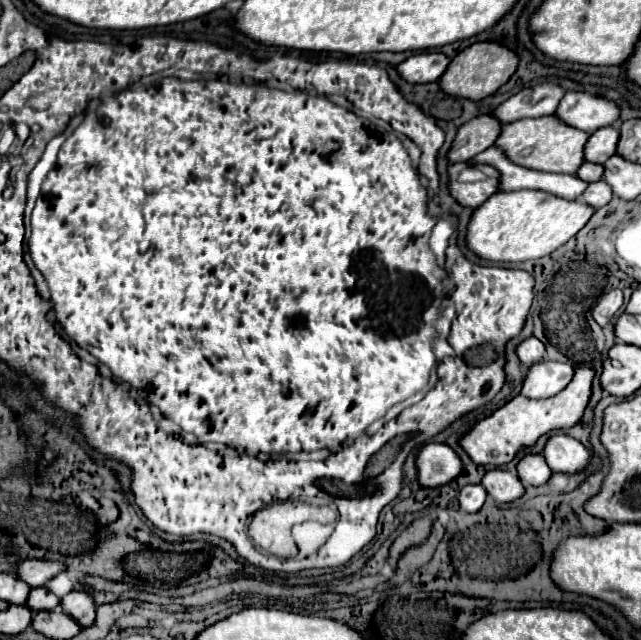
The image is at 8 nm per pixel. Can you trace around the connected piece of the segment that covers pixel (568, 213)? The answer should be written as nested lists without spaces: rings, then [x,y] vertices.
[[[498,192],[478,206],[466,228],[466,246],[488,262],[526,262],[552,254],[592,218],[594,208],[544,192]]]

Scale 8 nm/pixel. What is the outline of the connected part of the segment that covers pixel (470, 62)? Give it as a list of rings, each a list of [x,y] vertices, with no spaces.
[[[476,42],[452,58],[446,72],[440,76],[438,84],[440,84],[440,90],[448,96],[468,98],[478,102],[478,100],[484,100],[486,96],[492,96],[502,84],[506,84],[508,78],[514,74],[516,66],[518,66],[518,56],[508,48],[496,42]]]

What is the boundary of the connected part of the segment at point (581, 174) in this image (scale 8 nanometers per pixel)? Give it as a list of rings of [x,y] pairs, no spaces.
[[[584,162],[574,176],[578,176],[584,182],[596,182],[596,180],[602,178],[602,166],[600,164],[586,164]]]

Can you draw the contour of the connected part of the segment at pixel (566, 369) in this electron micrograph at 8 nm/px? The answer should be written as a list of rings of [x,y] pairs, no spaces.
[[[536,362],[528,368],[520,394],[526,398],[550,398],[566,388],[572,380],[574,368],[562,362]]]

